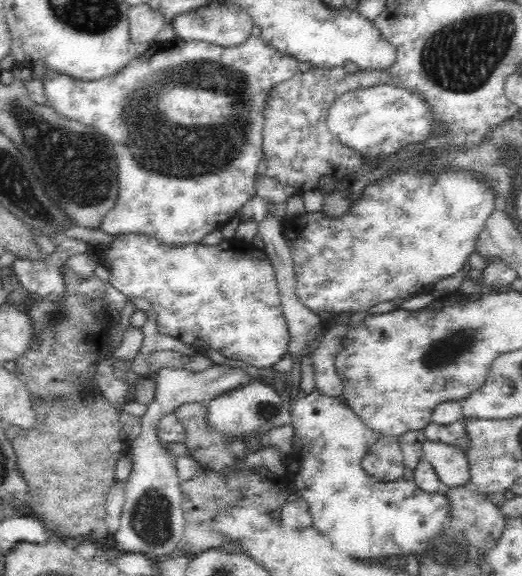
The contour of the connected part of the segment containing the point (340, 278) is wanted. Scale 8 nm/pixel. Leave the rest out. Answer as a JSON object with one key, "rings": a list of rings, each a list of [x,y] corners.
{"rings":[[[453,171],[427,177],[397,175],[371,185],[367,187],[365,197],[349,207],[343,217],[327,219],[321,211],[297,215],[293,219],[287,217],[283,231],[295,263],[297,295],[311,313],[321,315],[323,319],[341,313],[367,311],[373,305],[393,301],[395,297],[405,299],[415,293],[425,295],[433,291],[439,281],[459,273],[469,263],[471,253],[477,251],[477,239],[495,207],[497,203],[487,185],[471,175]]]}

